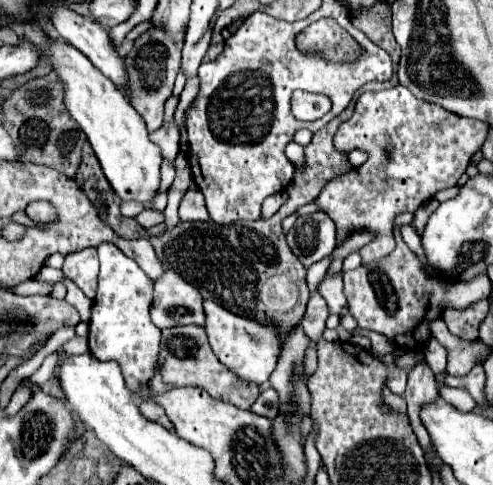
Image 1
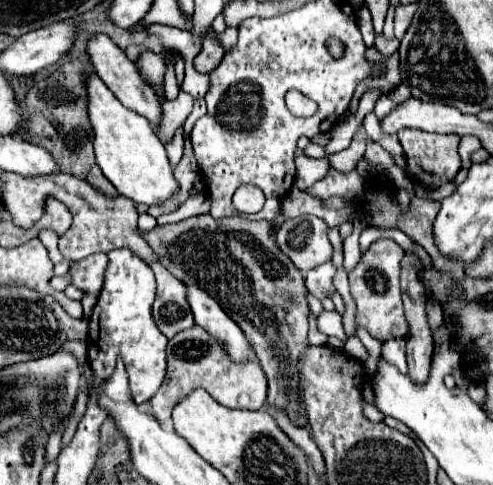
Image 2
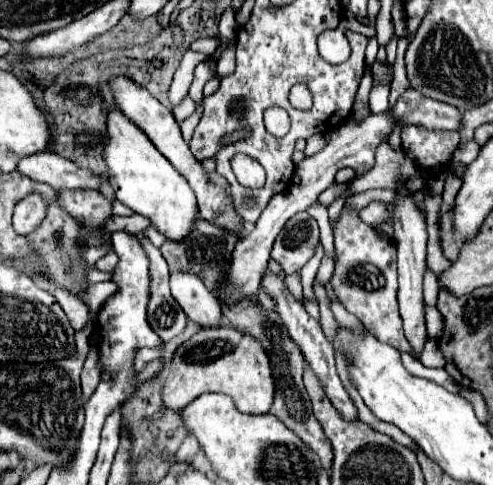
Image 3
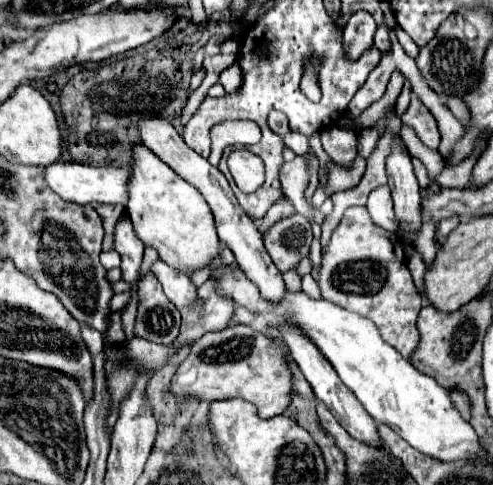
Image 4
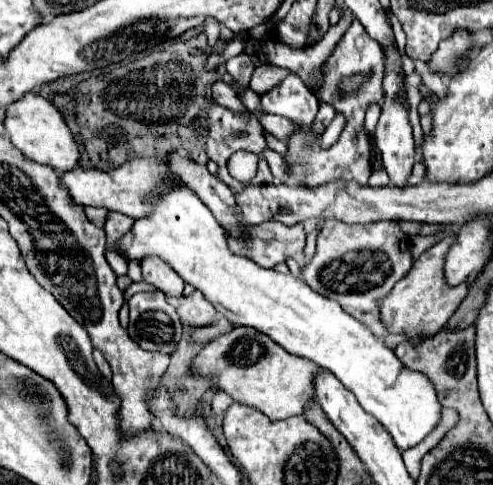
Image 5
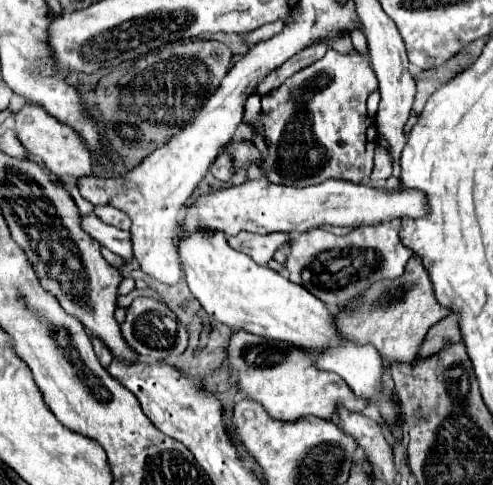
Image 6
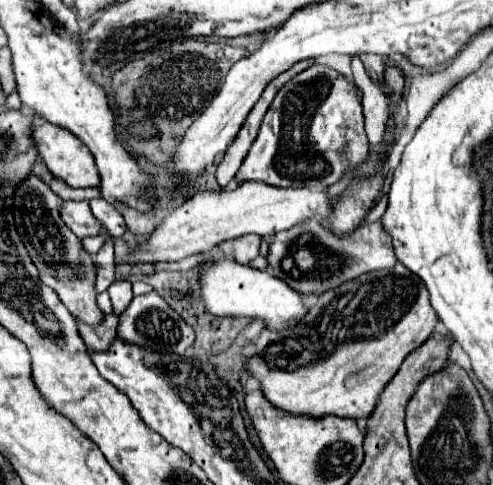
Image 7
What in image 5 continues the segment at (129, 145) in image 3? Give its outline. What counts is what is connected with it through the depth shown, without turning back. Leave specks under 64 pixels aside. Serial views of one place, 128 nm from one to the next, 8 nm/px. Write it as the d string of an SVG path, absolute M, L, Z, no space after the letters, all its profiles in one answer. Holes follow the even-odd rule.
M176 188L162 196L156 204L156 210L150 218L136 220L128 234L124 234L124 240L116 244L116 250L126 256L128 260L142 260L144 256L160 256L164 262L168 262L186 284L194 286L202 292L202 296L234 326L248 326L256 328L256 332L262 332L270 336L274 342L278 342L282 348L286 348L290 354L306 358L316 362L318 366L330 370L360 402L360 406L372 414L394 438L400 452L416 446L424 440L426 434L434 430L434 426L440 420L440 402L436 398L436 390L432 382L414 370L408 370L400 364L400 360L394 356L392 350L388 350L384 344L380 344L370 328L344 312L340 304L334 300L328 300L320 294L316 294L302 278L296 278L292 274L280 274L276 270L260 268L256 262L252 262L246 256L236 256L230 252L226 242L226 230L218 224L218 220L212 216L212 212L186 188Z

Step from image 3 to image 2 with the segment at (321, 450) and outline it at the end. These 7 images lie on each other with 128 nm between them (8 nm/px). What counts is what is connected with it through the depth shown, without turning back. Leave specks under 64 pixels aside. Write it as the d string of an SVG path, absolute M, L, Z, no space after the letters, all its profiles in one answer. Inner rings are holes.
M202 214L202 216L182 220L178 224L158 226L150 230L144 236L144 240L158 254L160 262L178 280L182 280L184 284L198 284L200 288L204 288L246 334L262 370L268 376L268 406L286 412L298 426L308 426L306 414L300 414L304 412L304 402L302 402L302 390L300 390L300 378L298 378L298 360L308 346L306 286L300 270L292 266L288 256L284 256L276 248L276 240L270 224L264 220L250 222L240 216L216 220L210 214Z

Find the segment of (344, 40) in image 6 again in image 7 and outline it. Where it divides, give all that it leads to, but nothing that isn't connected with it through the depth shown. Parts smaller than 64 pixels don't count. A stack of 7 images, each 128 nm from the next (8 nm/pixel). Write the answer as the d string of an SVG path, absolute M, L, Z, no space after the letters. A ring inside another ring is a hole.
M352 56L352 74L354 82L360 82L362 92L362 108L366 118L366 134L374 148L382 148L386 122L388 122L388 102L380 88L370 80L360 56Z

